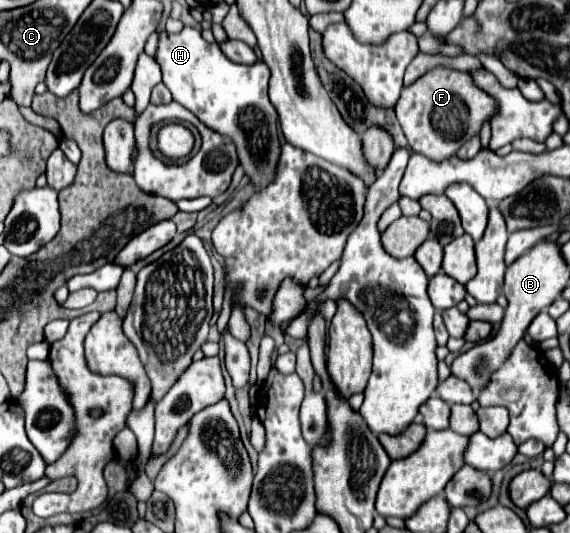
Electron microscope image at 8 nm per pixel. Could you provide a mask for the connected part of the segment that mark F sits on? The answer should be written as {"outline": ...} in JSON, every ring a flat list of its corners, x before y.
{"outline":[[452,68,426,72,414,84,406,86,396,102,396,116,408,138,408,146,436,162,454,156,470,136,480,132,482,122,492,116,494,110,494,100,472,84,470,74]]}

